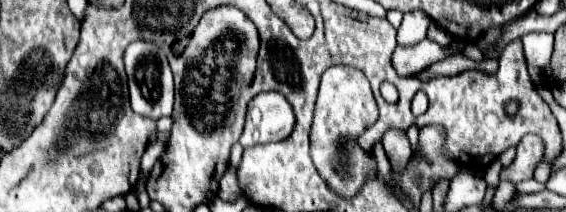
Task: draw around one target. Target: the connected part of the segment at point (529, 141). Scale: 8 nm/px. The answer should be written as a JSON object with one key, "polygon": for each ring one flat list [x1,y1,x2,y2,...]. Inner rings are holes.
{"polygon":[[525,136,517,146,515,160,501,170,501,180,511,180,519,184,521,180,533,178,533,170,543,156,543,140,539,136]]}

